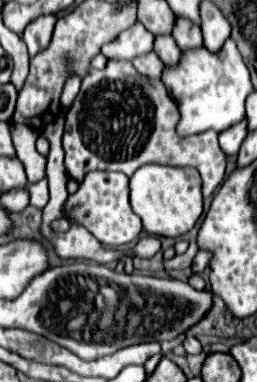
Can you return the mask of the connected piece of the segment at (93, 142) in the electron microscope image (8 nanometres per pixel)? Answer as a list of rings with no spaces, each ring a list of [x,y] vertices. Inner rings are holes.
[[[110,59],[106,69],[88,71],[80,93],[66,115],[62,137],[66,171],[76,181],[82,181],[82,177],[94,169],[120,171],[130,177],[146,163],[194,167],[202,177],[202,191],[208,199],[224,181],[226,155],[220,151],[218,135],[180,137],[176,133],[178,121],[180,111],[160,79],[146,79],[132,63]]]

